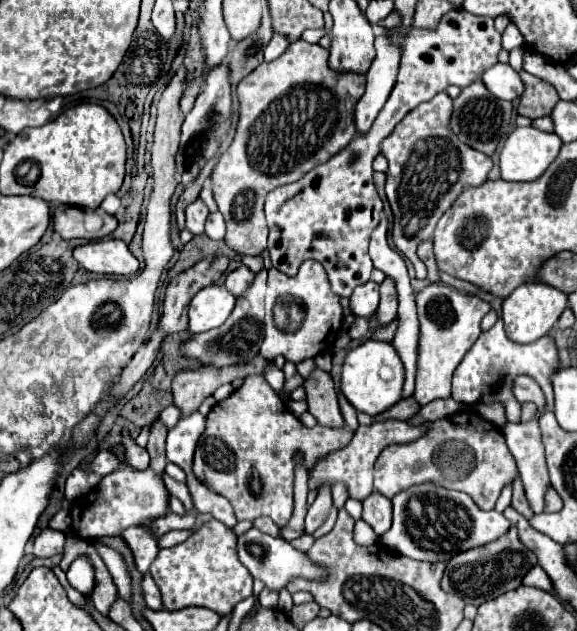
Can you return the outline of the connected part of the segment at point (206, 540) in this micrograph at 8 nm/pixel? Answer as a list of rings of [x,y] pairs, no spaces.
[[[207,521],[195,527],[191,537],[175,547],[161,549],[151,563],[151,575],[161,591],[161,601],[167,611],[199,605],[227,615],[239,601],[253,595],[253,577],[241,565],[235,545],[237,535],[221,521]]]

